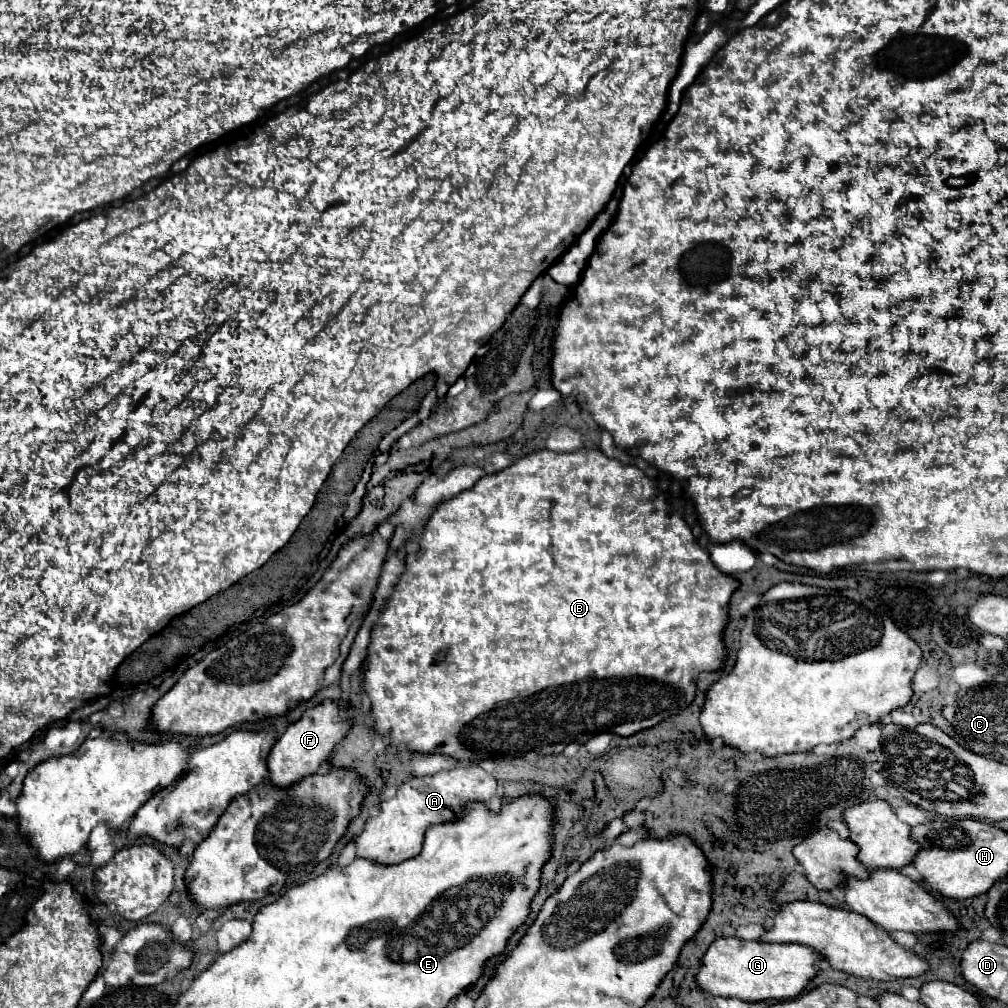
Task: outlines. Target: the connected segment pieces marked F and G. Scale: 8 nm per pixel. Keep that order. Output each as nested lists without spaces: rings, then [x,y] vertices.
[[[324,700],[322,704],[310,708],[304,712],[304,716],[290,724],[286,732],[276,740],[276,744],[270,750],[268,756],[268,784],[274,788],[288,788],[290,784],[296,784],[302,776],[314,774],[320,764],[324,764],[334,750],[334,746],[346,736],[350,724],[340,722],[338,718],[338,702]]]
[[[718,938],[714,940],[700,960],[696,972],[696,986],[712,996],[738,998],[744,1002],[758,1000],[788,1000],[798,996],[806,982],[816,974],[814,962],[820,954],[798,944],[764,944],[764,942],[744,942],[738,938]]]

